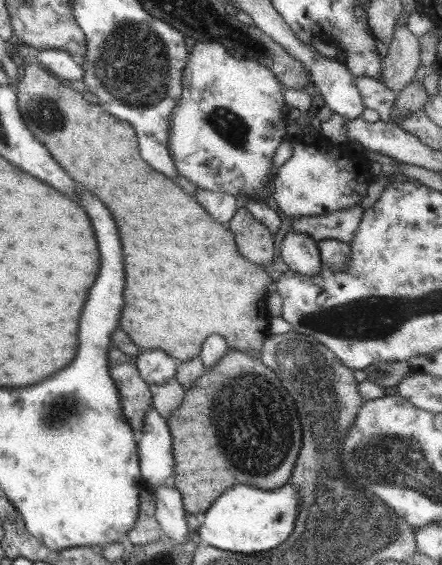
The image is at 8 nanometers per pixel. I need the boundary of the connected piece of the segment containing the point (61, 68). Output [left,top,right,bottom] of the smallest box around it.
[37,48,83,83]

